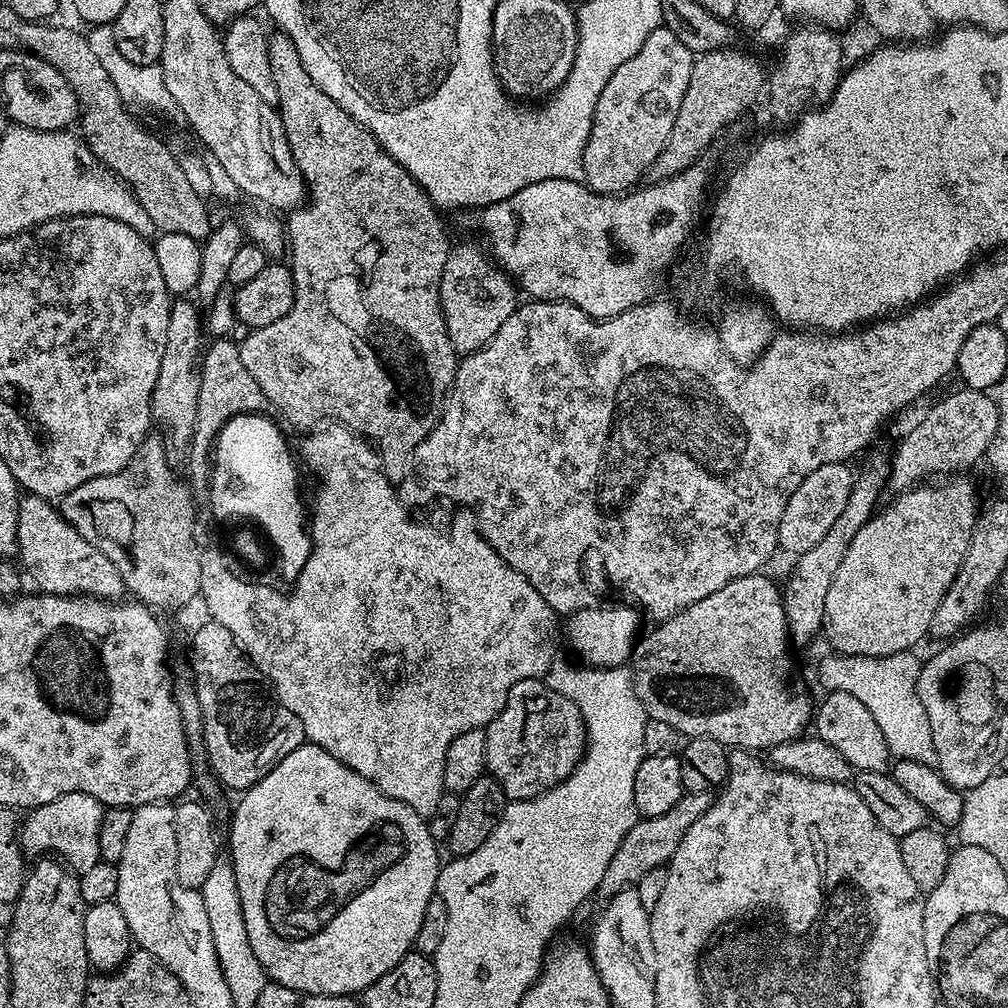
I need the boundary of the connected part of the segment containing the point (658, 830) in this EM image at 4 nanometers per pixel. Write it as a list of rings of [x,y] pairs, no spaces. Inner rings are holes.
[[[707,792],[684,793],[681,798],[666,813],[646,816],[637,819],[635,826],[622,838],[618,850],[607,866],[606,874],[600,883],[599,893],[609,898],[624,889],[639,885],[642,874],[650,874],[650,870],[663,868],[672,859],[674,850],[678,850],[678,842],[682,842],[686,830],[694,826],[711,804],[711,795]]]

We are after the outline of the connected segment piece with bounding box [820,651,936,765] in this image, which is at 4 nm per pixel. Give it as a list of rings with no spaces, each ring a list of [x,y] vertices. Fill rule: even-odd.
[[[911,651],[889,656],[831,655],[820,664],[820,680],[825,689],[854,694],[854,698],[874,714],[874,722],[882,729],[893,757],[935,765],[934,734],[930,734],[922,698],[918,698],[921,661],[915,660]]]

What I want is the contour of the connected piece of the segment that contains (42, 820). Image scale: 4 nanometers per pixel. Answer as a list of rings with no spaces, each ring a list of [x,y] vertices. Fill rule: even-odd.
[[[66,794],[54,802],[46,802],[46,806],[31,809],[25,815],[28,816],[25,820],[23,817],[18,843],[29,857],[40,858],[51,854],[66,862],[67,867],[77,874],[91,870],[94,865],[101,863],[98,830],[102,826],[105,811],[105,805],[90,798],[90,794]]]

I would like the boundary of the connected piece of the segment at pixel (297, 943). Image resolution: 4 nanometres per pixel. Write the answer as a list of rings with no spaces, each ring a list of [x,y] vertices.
[[[307,742],[301,744],[298,750],[286,754],[282,762],[274,765],[253,788],[247,789],[241,796],[244,797],[236,804],[236,813],[232,816],[232,833],[228,836],[228,844],[232,847],[230,860],[234,878],[238,882],[246,932],[265,973],[275,983],[306,994],[355,997],[363,993],[364,989],[378,982],[386,970],[394,970],[394,966],[398,966],[398,962],[402,962],[402,958],[413,951],[418,930],[422,930],[422,918],[426,918],[426,906],[430,898],[437,895],[436,879],[442,867],[442,859],[436,853],[438,842],[430,834],[428,820],[419,816],[410,806],[382,794],[378,786],[362,778],[362,774],[350,770],[350,766],[338,762],[334,754]]]

